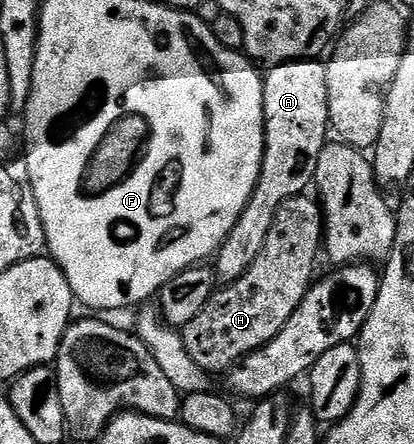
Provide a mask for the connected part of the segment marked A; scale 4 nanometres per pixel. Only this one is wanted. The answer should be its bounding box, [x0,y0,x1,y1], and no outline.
[214,59,331,286]

